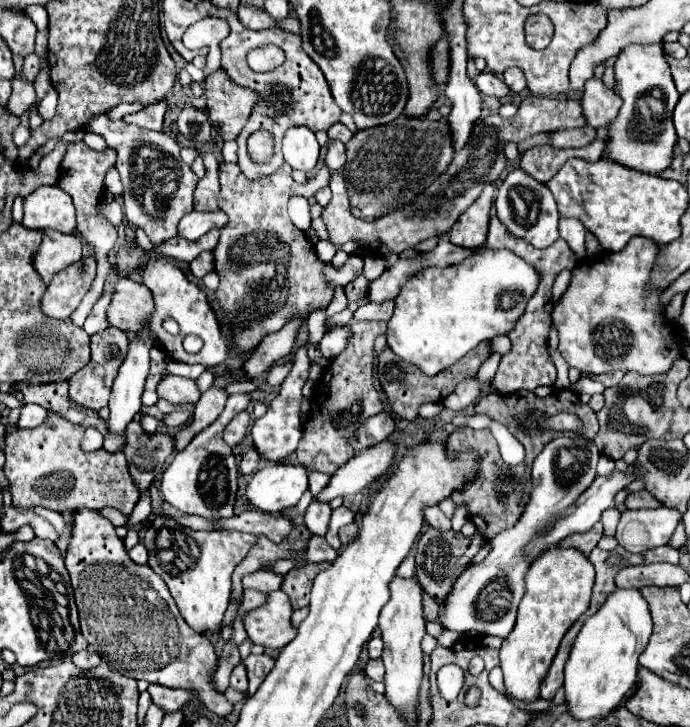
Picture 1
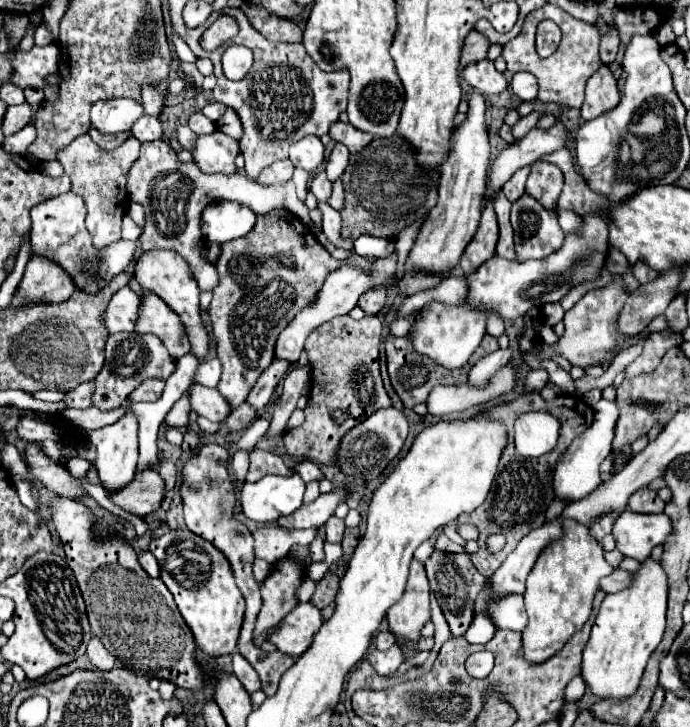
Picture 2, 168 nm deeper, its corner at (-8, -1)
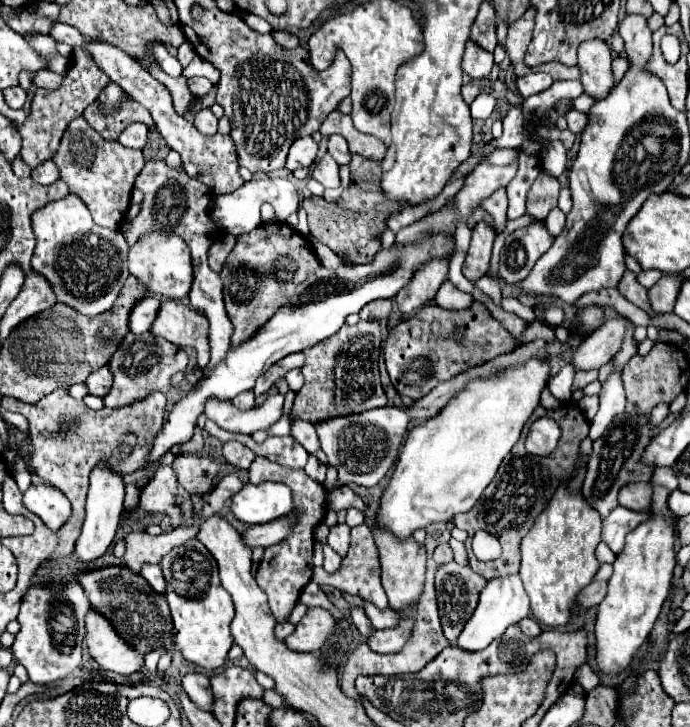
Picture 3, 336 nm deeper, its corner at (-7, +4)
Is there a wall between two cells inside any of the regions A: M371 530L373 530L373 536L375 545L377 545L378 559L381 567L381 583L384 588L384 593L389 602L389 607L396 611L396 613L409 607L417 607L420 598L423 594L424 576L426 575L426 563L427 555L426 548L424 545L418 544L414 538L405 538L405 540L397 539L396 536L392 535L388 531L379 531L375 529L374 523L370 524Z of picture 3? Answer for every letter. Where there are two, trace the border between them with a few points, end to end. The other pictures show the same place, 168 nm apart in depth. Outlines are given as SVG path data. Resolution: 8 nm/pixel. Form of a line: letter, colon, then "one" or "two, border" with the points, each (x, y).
A: one

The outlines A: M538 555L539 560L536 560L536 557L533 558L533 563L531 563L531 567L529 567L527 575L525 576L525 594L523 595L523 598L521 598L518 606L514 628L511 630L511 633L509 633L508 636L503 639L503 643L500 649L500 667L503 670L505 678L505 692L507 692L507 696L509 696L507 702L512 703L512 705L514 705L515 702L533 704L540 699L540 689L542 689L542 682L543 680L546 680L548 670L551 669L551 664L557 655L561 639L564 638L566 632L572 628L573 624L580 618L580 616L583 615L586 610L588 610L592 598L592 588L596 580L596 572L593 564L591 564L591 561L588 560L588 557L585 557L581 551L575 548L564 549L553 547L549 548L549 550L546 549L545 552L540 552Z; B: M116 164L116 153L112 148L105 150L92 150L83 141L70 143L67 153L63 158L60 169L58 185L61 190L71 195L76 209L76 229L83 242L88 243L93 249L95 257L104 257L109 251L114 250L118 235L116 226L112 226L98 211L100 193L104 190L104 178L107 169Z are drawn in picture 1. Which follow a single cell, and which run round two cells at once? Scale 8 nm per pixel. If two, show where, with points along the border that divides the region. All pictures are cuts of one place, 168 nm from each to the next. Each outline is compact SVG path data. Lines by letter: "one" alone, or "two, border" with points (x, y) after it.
A: one
B: one

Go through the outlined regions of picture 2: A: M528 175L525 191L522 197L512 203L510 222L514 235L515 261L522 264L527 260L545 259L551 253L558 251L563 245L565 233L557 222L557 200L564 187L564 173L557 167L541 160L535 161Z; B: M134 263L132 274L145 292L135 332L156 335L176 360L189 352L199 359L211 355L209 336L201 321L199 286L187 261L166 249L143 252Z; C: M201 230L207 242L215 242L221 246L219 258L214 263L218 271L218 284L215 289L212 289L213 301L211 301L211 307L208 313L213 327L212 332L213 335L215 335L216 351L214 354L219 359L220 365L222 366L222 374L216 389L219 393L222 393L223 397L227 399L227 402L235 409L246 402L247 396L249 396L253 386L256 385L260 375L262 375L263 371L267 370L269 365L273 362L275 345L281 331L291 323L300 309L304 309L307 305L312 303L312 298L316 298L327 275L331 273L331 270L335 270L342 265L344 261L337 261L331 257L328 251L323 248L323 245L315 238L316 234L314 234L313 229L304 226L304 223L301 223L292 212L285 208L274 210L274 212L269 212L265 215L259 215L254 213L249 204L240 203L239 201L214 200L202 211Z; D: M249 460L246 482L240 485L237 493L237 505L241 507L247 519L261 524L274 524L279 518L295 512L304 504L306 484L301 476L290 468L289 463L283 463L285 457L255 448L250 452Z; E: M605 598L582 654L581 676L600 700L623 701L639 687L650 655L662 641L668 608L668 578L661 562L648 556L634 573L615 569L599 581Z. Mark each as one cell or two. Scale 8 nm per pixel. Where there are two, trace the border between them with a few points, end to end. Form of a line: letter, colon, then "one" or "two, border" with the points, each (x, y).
A: two, border (524, 194), (532, 196), (545, 208), (554, 211)
B: two, border (145, 293), (157, 295), (179, 317), (186, 330), (190, 351)
C: two, border (256, 214), (254, 226), (251, 230), (243, 236), (228, 240), (219, 245)
D: two, border (294, 472), (290, 475), (267, 474), (254, 482), (246, 482)
E: two, border (632, 573), (629, 584), (617, 592), (605, 594)

